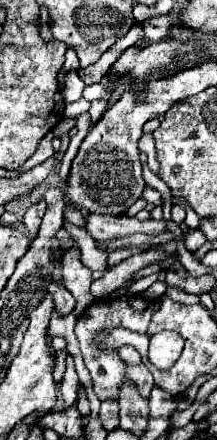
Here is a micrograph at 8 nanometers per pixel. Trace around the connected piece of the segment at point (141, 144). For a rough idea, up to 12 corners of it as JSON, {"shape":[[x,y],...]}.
{"shape":[[143,134],[138,142],[140,153],[147,155],[147,164],[157,174],[156,157],[152,134]]}

